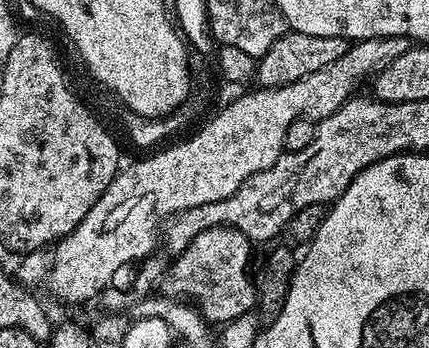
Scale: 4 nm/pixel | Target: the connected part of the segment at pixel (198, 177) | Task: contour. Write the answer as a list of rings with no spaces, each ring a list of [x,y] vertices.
[[[373,37],[355,41],[336,63],[320,71],[312,71],[312,75],[304,75],[304,79],[296,79],[296,83],[281,85],[279,89],[255,88],[255,93],[246,93],[236,98],[227,109],[220,110],[216,115],[214,113],[206,122],[211,121],[195,137],[179,145],[171,144],[161,151],[151,152],[147,161],[138,161],[127,169],[125,166],[114,176],[113,183],[106,188],[104,195],[100,195],[92,211],[88,211],[82,222],[53,246],[54,265],[48,278],[51,291],[70,305],[82,305],[93,297],[95,300],[125,265],[133,266],[155,252],[157,245],[154,244],[157,241],[159,244],[160,230],[171,217],[188,207],[200,207],[200,203],[216,203],[216,199],[224,199],[237,191],[244,179],[272,167],[272,163],[276,163],[276,159],[282,156],[284,134],[297,117],[321,119],[332,115],[332,111],[339,109],[359,92],[358,84],[365,77],[366,80],[373,79],[410,48],[412,42],[409,37]]]

